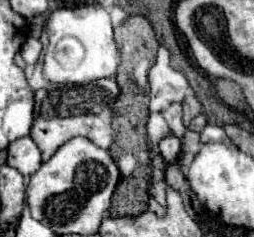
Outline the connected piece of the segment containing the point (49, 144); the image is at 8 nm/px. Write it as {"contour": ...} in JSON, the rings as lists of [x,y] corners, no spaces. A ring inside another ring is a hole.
{"contour":[[[101,78],[89,84],[81,84],[81,86],[51,84],[47,88],[37,90],[31,138],[39,146],[43,162],[49,160],[57,152],[59,146],[63,146],[67,140],[75,136],[85,136],[99,148],[109,150],[113,142],[111,116],[113,116],[113,104],[117,96],[119,96],[119,86],[115,78]]]}

